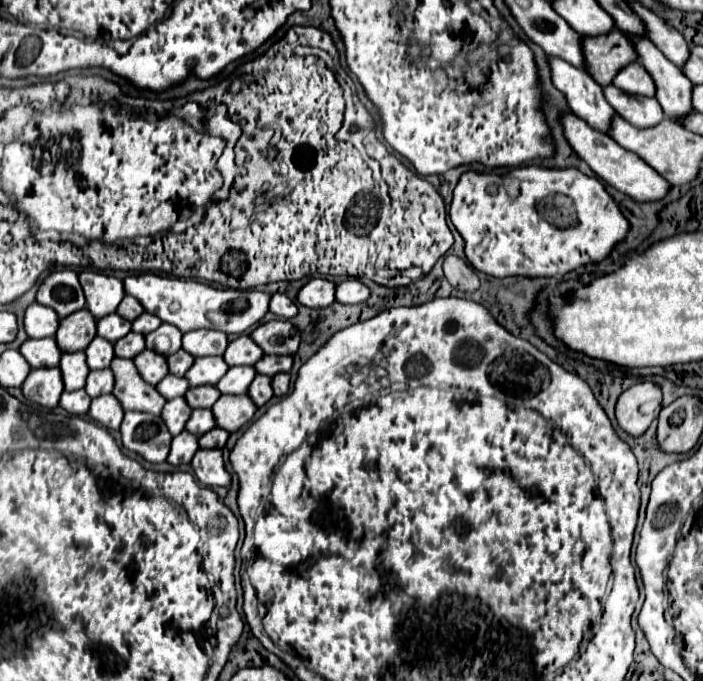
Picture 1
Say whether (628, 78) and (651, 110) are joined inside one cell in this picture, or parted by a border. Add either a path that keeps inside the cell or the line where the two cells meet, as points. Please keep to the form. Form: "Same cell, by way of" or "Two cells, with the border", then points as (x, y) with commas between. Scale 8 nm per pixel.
Two cells, with the border (612, 84), (615, 85), (615, 87), (618, 87), (619, 89), (625, 91), (625, 93), (629, 93), (629, 95), (642, 95), (643, 97), (655, 98)

